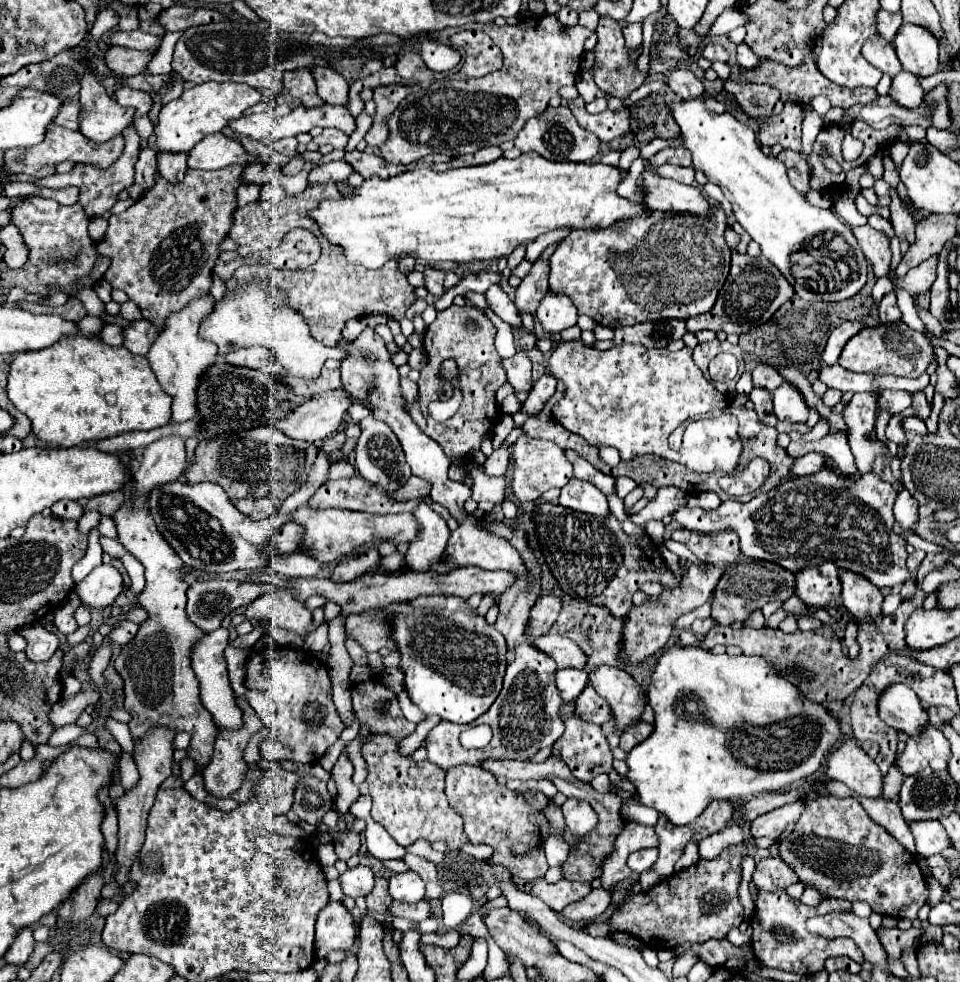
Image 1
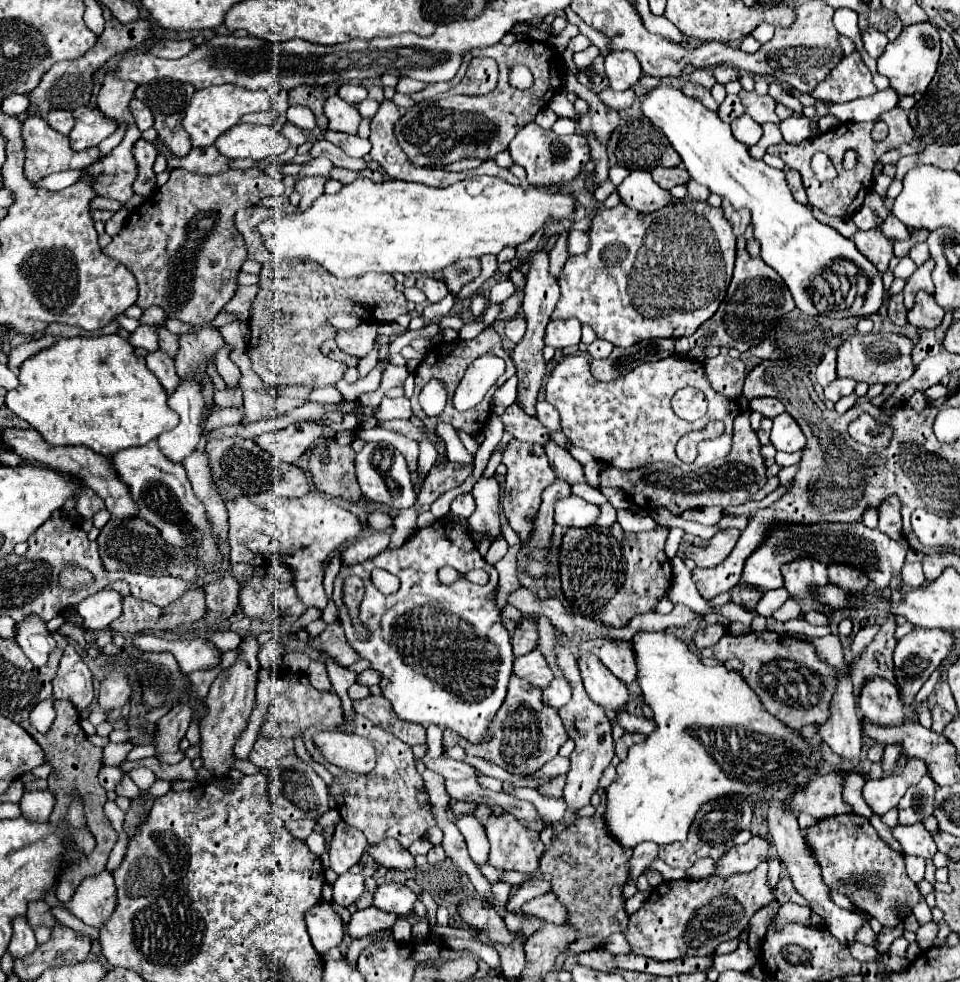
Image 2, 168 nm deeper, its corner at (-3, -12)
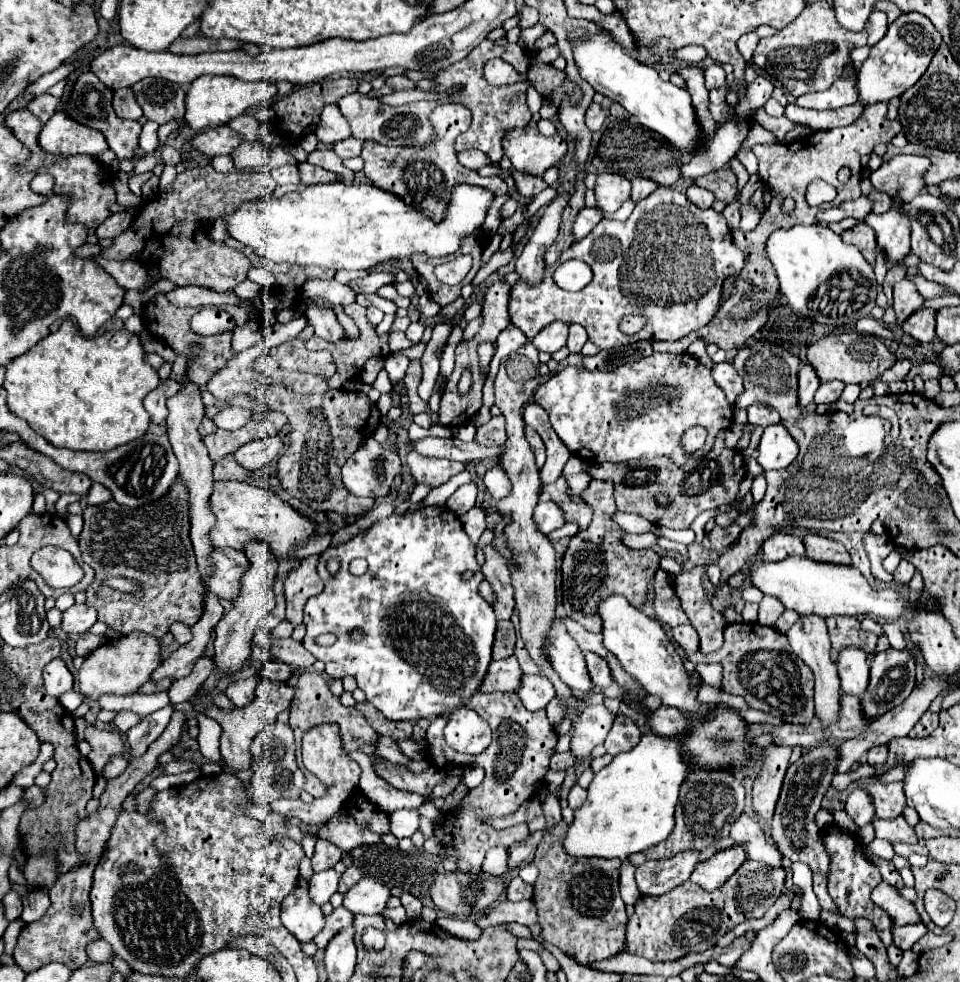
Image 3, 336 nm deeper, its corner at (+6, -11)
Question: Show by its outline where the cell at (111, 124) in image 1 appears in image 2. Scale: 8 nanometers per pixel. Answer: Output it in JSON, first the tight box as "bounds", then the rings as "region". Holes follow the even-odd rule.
{"bounds":[69,107,117,151],"region":[[[79,107],[73,111],[73,117],[75,127],[69,133],[73,151],[85,151],[89,147],[95,147],[117,129],[117,121],[101,115],[101,111],[95,107]]]}

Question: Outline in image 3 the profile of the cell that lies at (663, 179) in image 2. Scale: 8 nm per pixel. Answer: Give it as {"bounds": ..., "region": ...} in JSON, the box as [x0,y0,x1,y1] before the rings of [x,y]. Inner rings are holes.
{"bounds":[630,178,656,202],"region":[[[634,178],[632,180],[632,190],[630,190],[630,200],[634,202],[640,202],[644,200],[648,194],[652,194],[656,190],[656,182],[648,182],[644,178]]]}

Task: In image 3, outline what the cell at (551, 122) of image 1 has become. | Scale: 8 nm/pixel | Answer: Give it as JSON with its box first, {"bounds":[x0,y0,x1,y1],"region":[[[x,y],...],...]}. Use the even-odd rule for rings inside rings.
{"bounds":[502,126,566,176],"region":[[[530,126],[510,130],[502,146],[516,170],[534,176],[542,176],[566,156],[566,140],[562,136],[542,136]]]}

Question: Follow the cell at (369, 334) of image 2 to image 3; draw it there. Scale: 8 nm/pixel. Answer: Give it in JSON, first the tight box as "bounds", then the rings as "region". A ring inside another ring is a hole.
{"bounds":[304,304,346,342],"region":[[[308,304],[304,316],[306,316],[308,324],[312,324],[314,334],[318,338],[324,338],[328,342],[338,342],[338,340],[346,338],[346,332],[340,326],[336,312],[332,308],[320,308],[316,304]]]}

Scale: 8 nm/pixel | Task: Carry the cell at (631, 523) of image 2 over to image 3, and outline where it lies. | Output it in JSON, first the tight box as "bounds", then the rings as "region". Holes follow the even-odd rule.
{"bounds":[556,500,592,530],"region":[[[560,500],[556,504],[564,512],[564,522],[578,524],[580,530],[584,530],[586,524],[592,520],[592,508],[588,504],[572,504],[572,502],[566,502],[566,500]]]}

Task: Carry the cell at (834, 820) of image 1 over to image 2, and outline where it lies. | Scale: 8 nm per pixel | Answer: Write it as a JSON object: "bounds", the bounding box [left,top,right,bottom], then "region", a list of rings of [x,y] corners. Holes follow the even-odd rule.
{"bounds":[805,813,921,927],"region":[[[855,813],[827,817],[809,827],[805,831],[805,837],[823,871],[825,885],[849,897],[855,907],[875,917],[883,927],[901,925],[897,909],[901,905],[913,909],[919,903],[921,893],[905,871],[903,855],[893,851],[877,835],[869,819]]]}

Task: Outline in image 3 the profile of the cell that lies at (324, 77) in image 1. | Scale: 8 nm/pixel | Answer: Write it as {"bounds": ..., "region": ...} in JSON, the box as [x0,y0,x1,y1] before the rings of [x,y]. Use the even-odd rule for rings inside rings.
{"bounds":[316,106,350,146],"region":[[[324,106],[320,124],[316,128],[316,136],[326,146],[350,138],[350,126],[348,122],[344,122],[344,116],[340,114],[338,106]]]}

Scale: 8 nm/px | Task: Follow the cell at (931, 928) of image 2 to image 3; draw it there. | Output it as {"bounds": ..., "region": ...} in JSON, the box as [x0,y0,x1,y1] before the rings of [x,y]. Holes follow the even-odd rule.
{"bounds":[892,922,928,950],"region":[[[922,922],[906,924],[906,926],[894,926],[892,928],[892,940],[894,940],[896,948],[910,950],[912,944],[916,944],[926,932],[928,932],[928,928]]]}

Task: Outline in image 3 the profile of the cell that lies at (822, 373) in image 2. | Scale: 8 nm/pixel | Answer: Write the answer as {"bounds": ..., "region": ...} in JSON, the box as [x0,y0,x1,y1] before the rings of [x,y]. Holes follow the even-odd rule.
{"bounds":[798,364,820,408],"region":[[[804,364],[798,370],[798,402],[800,402],[800,408],[806,408],[808,404],[812,404],[818,386],[820,386],[820,380],[816,378],[816,372],[812,370],[812,366]]]}

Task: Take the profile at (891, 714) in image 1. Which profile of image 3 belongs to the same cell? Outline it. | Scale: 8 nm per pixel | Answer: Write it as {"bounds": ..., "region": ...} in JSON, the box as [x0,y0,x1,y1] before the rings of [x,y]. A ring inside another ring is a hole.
{"bounds":[838,648,868,694],"region":[[[842,648],[838,654],[840,688],[846,694],[862,694],[868,684],[868,656],[862,648]]]}

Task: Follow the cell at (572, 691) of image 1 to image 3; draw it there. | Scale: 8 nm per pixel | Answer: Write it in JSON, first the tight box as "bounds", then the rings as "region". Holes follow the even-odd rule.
{"bounds":[516,674,556,710],"region":[[[538,674],[538,676],[522,676],[516,694],[520,696],[522,704],[528,710],[542,710],[556,696],[556,690],[546,676]]]}

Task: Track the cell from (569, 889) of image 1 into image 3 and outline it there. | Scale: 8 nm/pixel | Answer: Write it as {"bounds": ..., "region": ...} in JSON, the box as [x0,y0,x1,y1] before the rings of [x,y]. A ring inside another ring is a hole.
{"bounds":[476,900,538,928],"region":[[[502,900],[494,908],[490,908],[490,912],[486,916],[478,918],[476,924],[480,928],[488,928],[488,926],[496,926],[496,924],[508,924],[508,922],[532,926],[532,924],[536,924],[536,920],[538,920],[536,918],[536,904],[532,900],[520,900],[520,902]]]}

